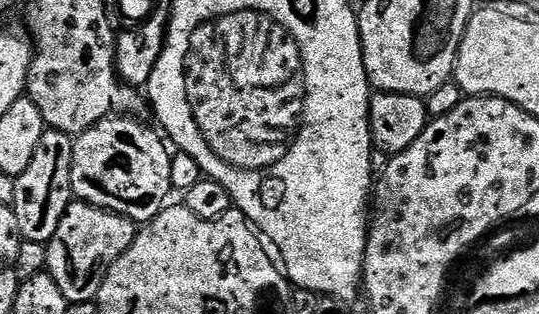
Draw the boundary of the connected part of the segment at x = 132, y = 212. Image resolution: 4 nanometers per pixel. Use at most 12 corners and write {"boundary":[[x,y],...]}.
{"boundary":[[112,115],[74,138],[78,200],[146,223],[172,196],[158,128]]}

